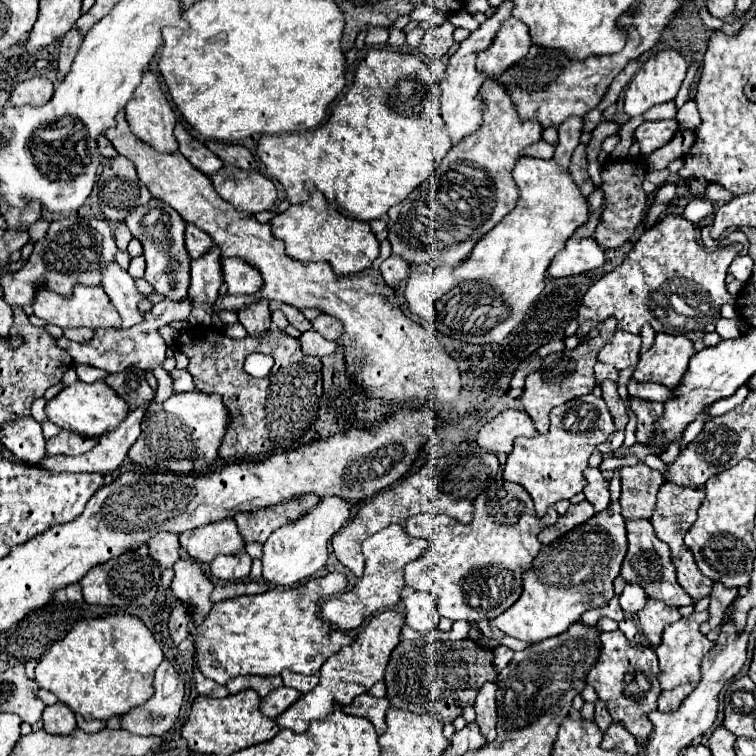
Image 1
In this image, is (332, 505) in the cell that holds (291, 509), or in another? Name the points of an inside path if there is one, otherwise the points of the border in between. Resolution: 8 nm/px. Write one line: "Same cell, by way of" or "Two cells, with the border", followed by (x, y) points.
Two cells, with the border (263, 545), (274, 530), (300, 519), (306, 512), (309, 512), (309, 509), (316, 507), (320, 497)

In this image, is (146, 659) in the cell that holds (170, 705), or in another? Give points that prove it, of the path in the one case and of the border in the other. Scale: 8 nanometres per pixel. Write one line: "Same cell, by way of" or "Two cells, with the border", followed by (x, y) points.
Two cells, with the border (121, 718), (124, 714), (141, 706), (148, 698), (153, 696), (153, 681), (156, 670), (167, 657)

